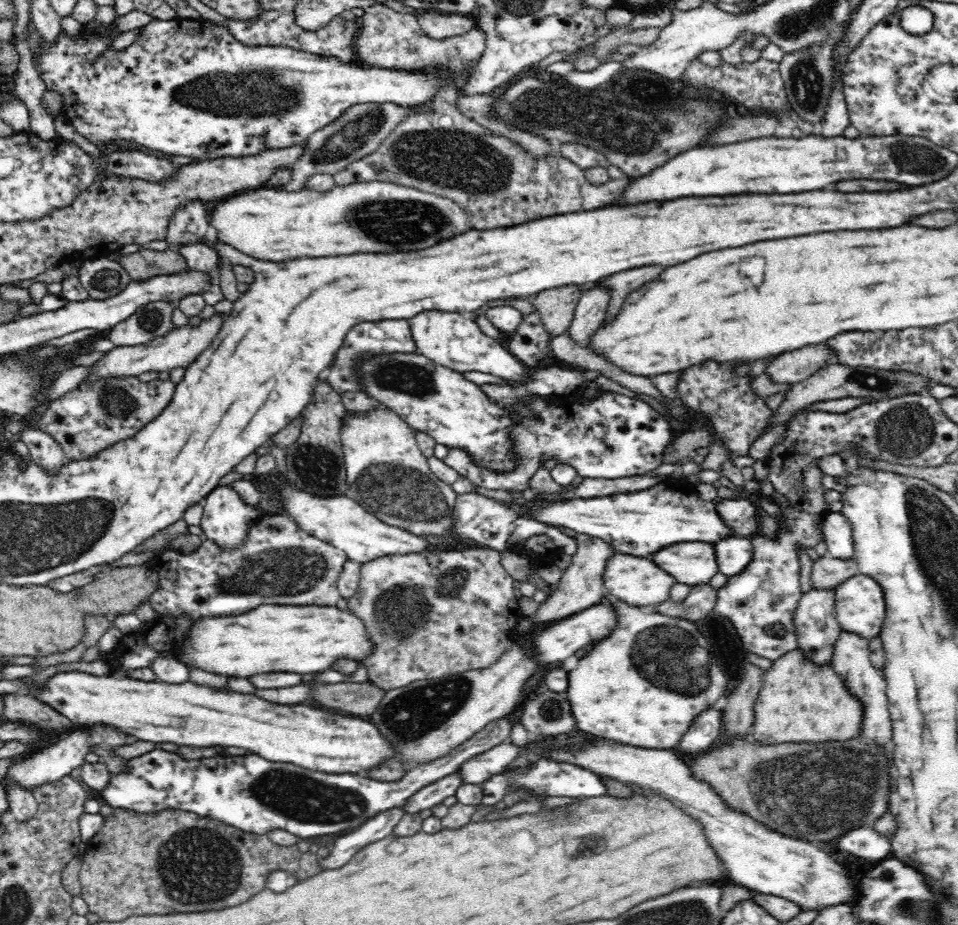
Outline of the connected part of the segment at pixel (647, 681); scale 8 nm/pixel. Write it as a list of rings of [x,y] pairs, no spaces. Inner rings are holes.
[[[621,606],[617,623],[606,640],[580,658],[574,670],[568,669],[567,699],[577,730],[604,740],[642,748],[678,746],[692,718],[710,702],[718,700],[722,690],[726,689],[724,673],[713,655],[699,624],[658,613],[647,614],[637,606]]]

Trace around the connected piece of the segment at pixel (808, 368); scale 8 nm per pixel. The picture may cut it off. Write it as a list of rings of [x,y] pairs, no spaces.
[[[824,342],[776,355],[766,363],[763,373],[774,384],[791,385],[808,378],[828,362],[833,362],[833,358]]]

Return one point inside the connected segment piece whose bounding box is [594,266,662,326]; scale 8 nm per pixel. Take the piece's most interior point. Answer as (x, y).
(618, 286)

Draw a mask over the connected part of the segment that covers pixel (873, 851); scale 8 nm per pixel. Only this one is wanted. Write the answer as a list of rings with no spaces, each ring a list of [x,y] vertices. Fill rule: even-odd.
[[[872,828],[854,830],[846,834],[838,844],[842,850],[866,860],[884,860],[893,850],[888,838]]]

